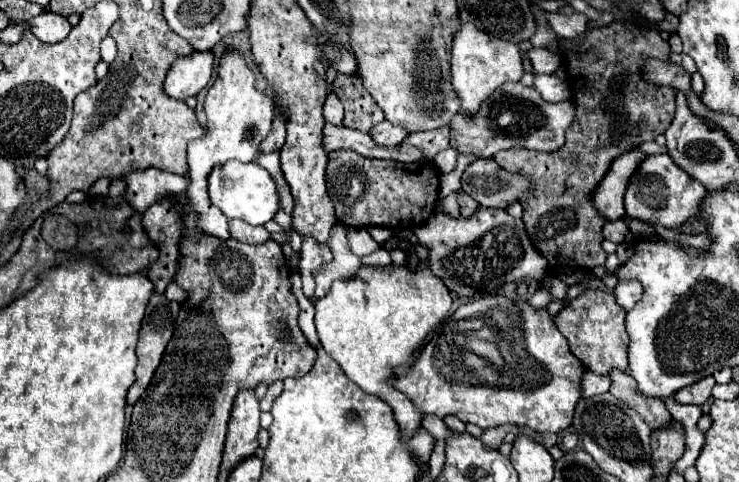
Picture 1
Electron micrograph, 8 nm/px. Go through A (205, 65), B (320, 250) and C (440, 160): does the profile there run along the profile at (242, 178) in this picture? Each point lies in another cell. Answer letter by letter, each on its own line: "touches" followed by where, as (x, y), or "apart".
A: apart
B: apart
C: apart

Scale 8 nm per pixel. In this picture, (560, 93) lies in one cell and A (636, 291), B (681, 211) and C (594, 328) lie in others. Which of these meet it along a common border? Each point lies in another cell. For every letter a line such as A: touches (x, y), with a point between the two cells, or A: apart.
A: apart
B: apart
C: apart

